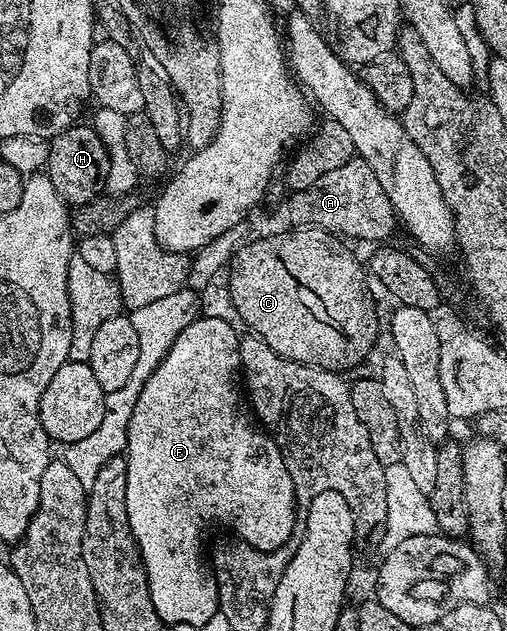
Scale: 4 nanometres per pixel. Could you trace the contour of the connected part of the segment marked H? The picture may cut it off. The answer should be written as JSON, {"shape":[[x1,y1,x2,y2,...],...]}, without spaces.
{"shape":[[95,126,68,127,52,136,47,148,46,173,60,199,77,209,101,196,108,181,108,150]]}

